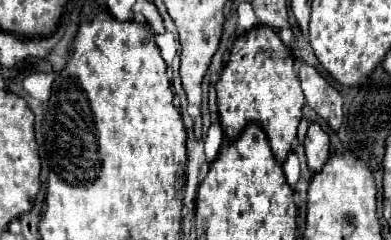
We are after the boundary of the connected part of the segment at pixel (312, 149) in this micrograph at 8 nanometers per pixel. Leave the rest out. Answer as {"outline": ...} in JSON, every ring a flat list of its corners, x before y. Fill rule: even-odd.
{"outline":[[311,123,307,129,307,137,305,137,305,155,307,155,307,165,313,173,321,171,327,155,329,155,329,137,327,133,321,129,319,123]]}

